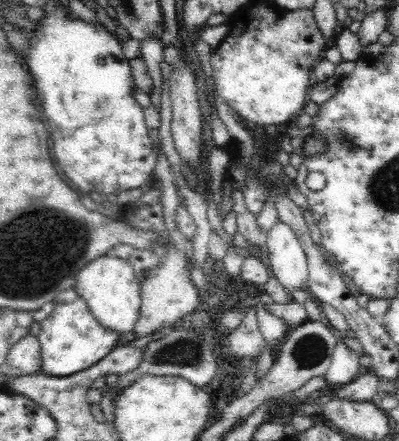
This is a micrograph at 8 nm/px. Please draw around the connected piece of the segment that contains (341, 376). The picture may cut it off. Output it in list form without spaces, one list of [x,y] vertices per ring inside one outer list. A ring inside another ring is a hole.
[[[341,339],[331,354],[331,360],[326,381],[339,387],[353,381],[363,370],[359,355],[342,343]]]

